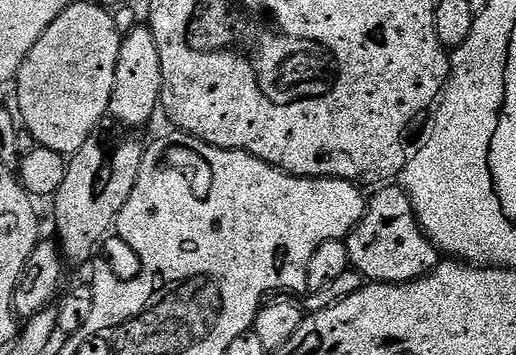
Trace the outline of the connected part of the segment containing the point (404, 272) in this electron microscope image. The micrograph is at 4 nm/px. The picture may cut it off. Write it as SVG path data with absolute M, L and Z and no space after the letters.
M395 183L384 184L372 193L375 194L370 194L367 210L363 213L362 219L350 237L346 238L351 268L356 269L368 282L380 285L404 285L427 273L432 273L441 264L441 254L420 227L409 195Z

